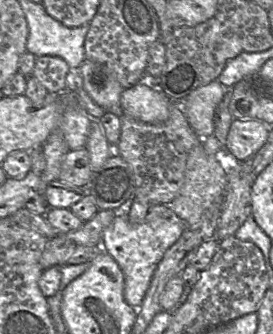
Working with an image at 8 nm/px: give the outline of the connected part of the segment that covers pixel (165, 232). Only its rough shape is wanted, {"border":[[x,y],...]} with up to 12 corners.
{"border":[[124,209],[102,249],[124,274],[124,298],[140,307],[157,265],[185,226],[132,224]]}

